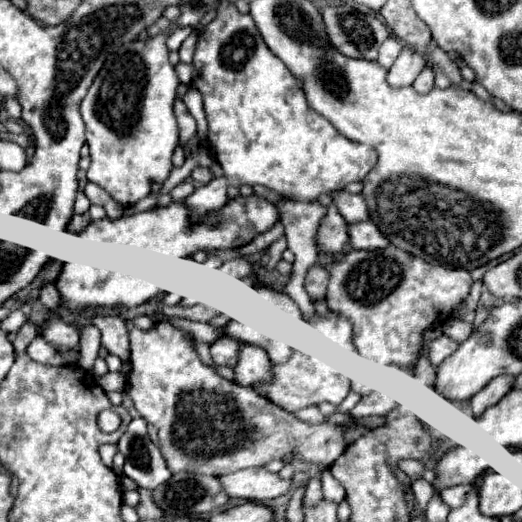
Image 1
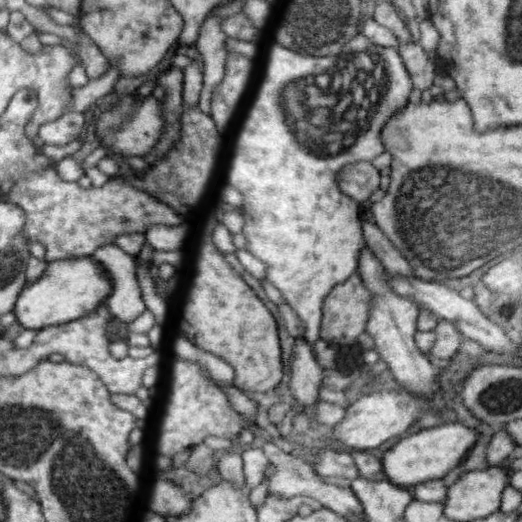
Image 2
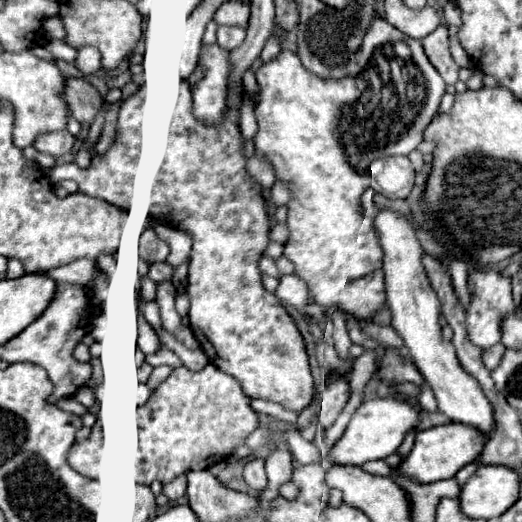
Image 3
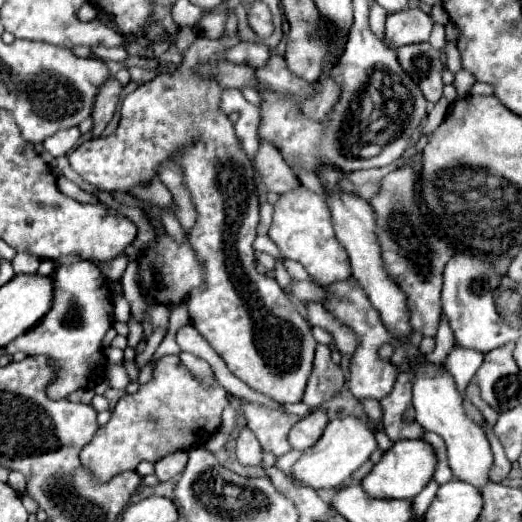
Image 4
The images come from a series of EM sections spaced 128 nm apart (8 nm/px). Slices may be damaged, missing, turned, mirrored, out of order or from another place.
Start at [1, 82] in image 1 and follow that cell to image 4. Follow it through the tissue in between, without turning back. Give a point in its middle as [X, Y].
[63, 142]

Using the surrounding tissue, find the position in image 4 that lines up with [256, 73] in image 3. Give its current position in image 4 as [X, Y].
[243, 60]

